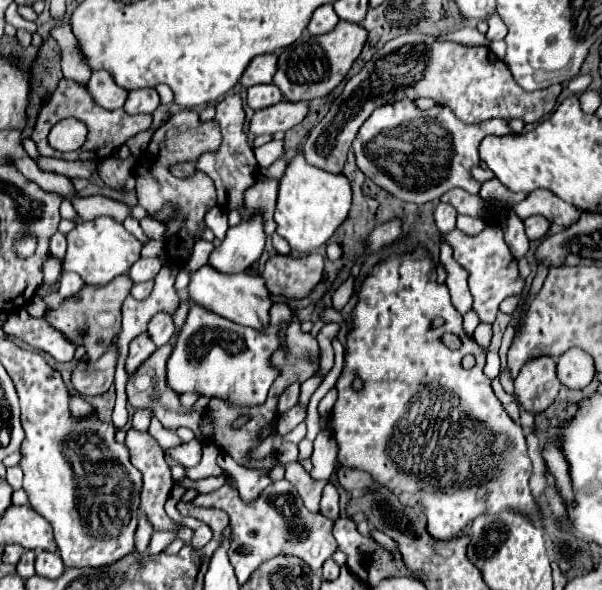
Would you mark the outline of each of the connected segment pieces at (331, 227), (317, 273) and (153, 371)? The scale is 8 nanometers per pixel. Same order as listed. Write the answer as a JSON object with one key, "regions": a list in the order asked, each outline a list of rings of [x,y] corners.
{"regions":[[[[308,136],[297,146],[298,156],[286,166],[284,176],[280,178],[278,204],[274,212],[276,234],[288,240],[296,252],[312,252],[326,244],[338,226],[346,220],[352,206],[352,188],[350,180],[344,174],[330,174],[320,168],[312,168],[303,156],[303,146]]],[[[276,254],[264,266],[264,280],[270,294],[302,300],[322,280],[322,270],[324,258],[320,254],[302,258]]],[[[166,344],[166,346],[160,346],[146,362],[144,366],[138,368],[138,372],[134,372],[130,378],[128,378],[128,384],[126,384],[126,394],[128,394],[128,402],[134,406],[134,408],[148,408],[154,412],[154,416],[162,422],[164,428],[168,430],[176,430],[180,426],[188,426],[196,438],[200,442],[210,442],[212,440],[212,418],[192,410],[192,408],[184,408],[180,404],[180,398],[176,396],[176,392],[172,392],[172,388],[168,388],[166,384],[166,362],[168,362],[168,356],[172,352],[172,346]]]]}

